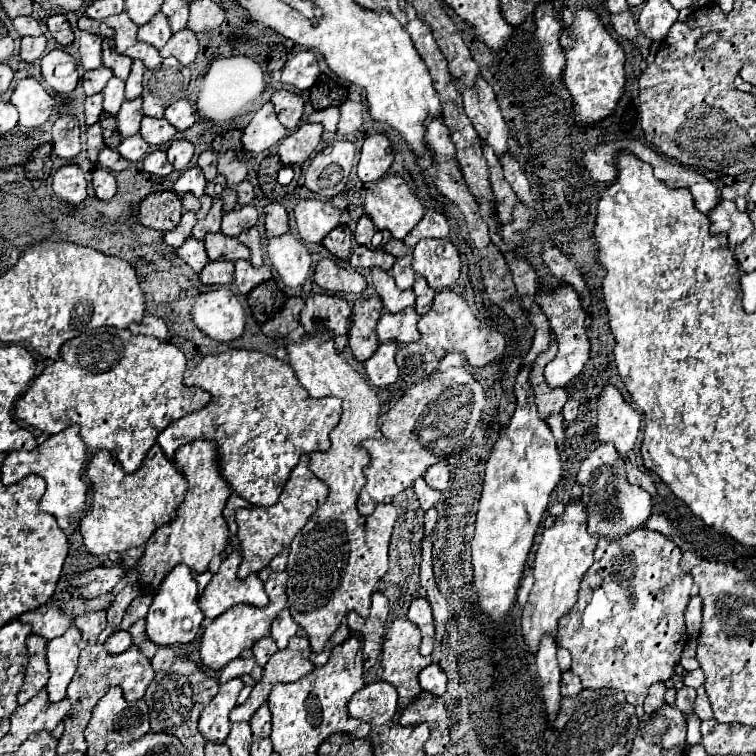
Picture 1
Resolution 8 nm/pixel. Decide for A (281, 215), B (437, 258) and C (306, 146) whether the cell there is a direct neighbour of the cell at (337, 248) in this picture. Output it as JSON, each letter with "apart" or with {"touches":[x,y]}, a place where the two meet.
{"A":"apart","B":"apart","C":"apart"}

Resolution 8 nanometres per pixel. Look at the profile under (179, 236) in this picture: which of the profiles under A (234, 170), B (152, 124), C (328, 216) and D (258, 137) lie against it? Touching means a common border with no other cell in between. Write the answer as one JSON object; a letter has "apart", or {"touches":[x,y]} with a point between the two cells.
{"A":"apart","B":"apart","C":"apart","D":"apart"}

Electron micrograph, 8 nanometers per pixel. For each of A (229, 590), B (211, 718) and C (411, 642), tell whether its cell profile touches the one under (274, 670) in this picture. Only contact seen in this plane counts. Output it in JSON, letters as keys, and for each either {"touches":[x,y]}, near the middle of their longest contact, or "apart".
{"A":"apart","B":{"touches":[229,714]},"C":"apart"}

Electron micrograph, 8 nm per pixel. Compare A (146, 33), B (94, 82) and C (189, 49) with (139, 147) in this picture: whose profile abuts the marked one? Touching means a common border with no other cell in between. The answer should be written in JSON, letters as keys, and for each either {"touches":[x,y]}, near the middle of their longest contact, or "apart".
{"A":"apart","B":"apart","C":"apart"}

